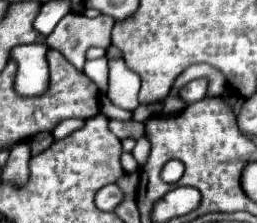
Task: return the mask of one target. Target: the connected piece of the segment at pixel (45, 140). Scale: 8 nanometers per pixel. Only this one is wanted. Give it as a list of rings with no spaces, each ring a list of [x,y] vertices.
[[[47,132],[35,135],[30,144],[31,156],[45,151],[51,144],[51,135]]]

